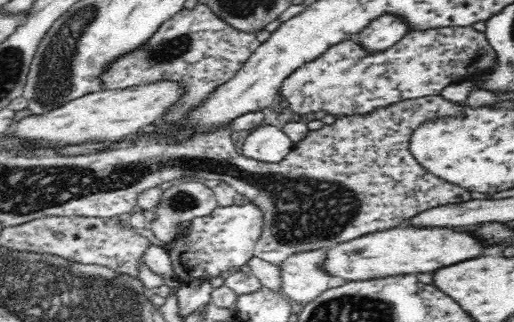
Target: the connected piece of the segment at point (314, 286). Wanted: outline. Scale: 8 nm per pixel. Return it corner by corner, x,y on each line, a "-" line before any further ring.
327,249
295,251
280,262
282,293
291,301
306,305
331,288
347,280
330,274
324,268

